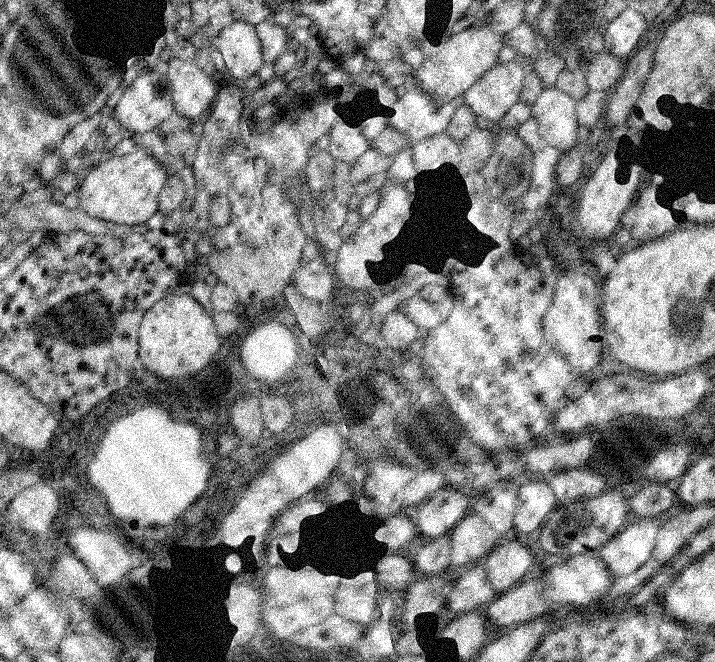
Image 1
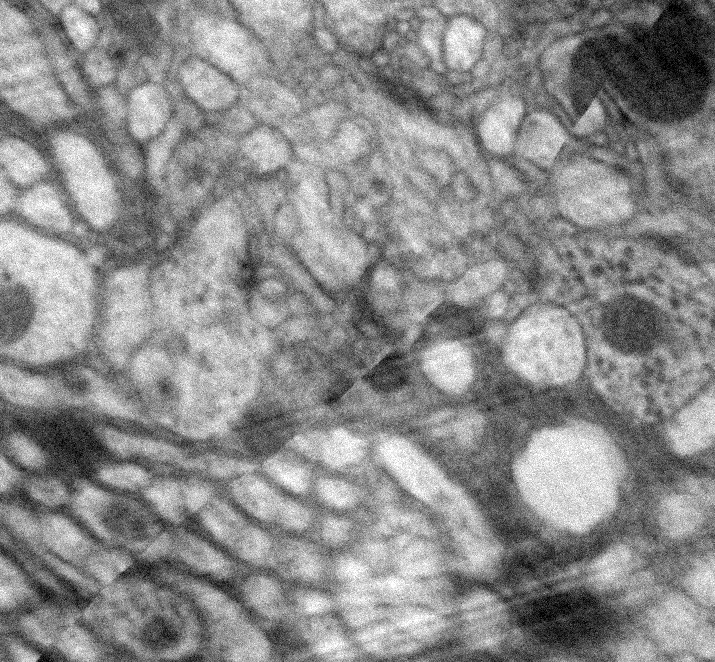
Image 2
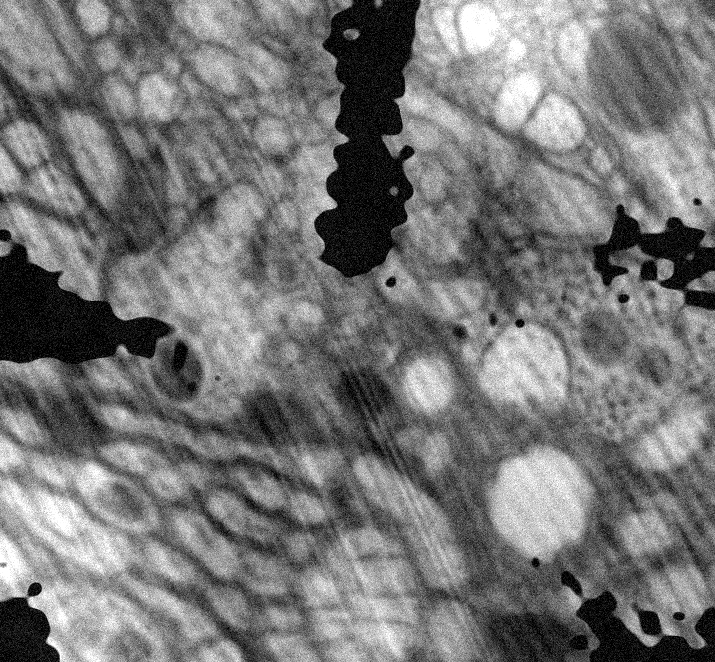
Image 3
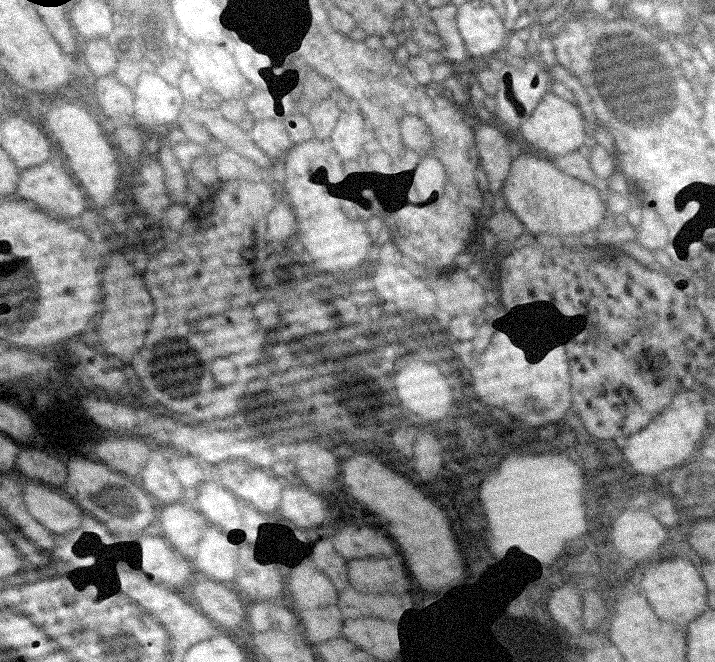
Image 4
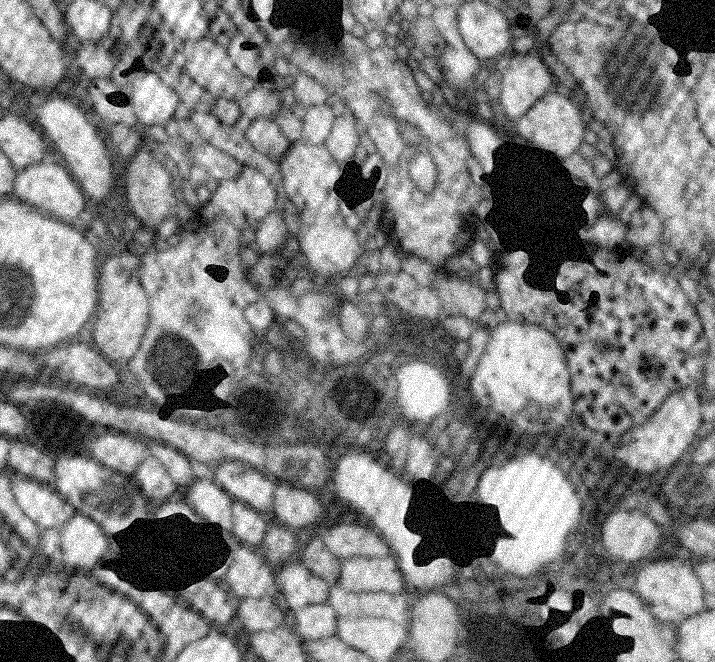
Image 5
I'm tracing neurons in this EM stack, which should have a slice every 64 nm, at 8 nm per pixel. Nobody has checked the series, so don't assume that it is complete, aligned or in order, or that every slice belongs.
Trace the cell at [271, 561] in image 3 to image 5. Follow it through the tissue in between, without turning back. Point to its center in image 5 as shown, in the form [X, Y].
[251, 576]

